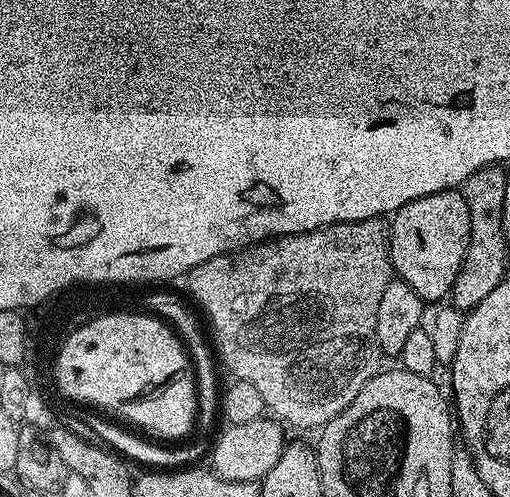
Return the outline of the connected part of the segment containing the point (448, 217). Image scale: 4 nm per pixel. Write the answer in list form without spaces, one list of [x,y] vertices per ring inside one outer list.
[[[457,189],[436,192],[404,204],[390,222],[390,264],[393,273],[407,282],[423,303],[445,299],[464,264],[470,239],[468,204]]]

